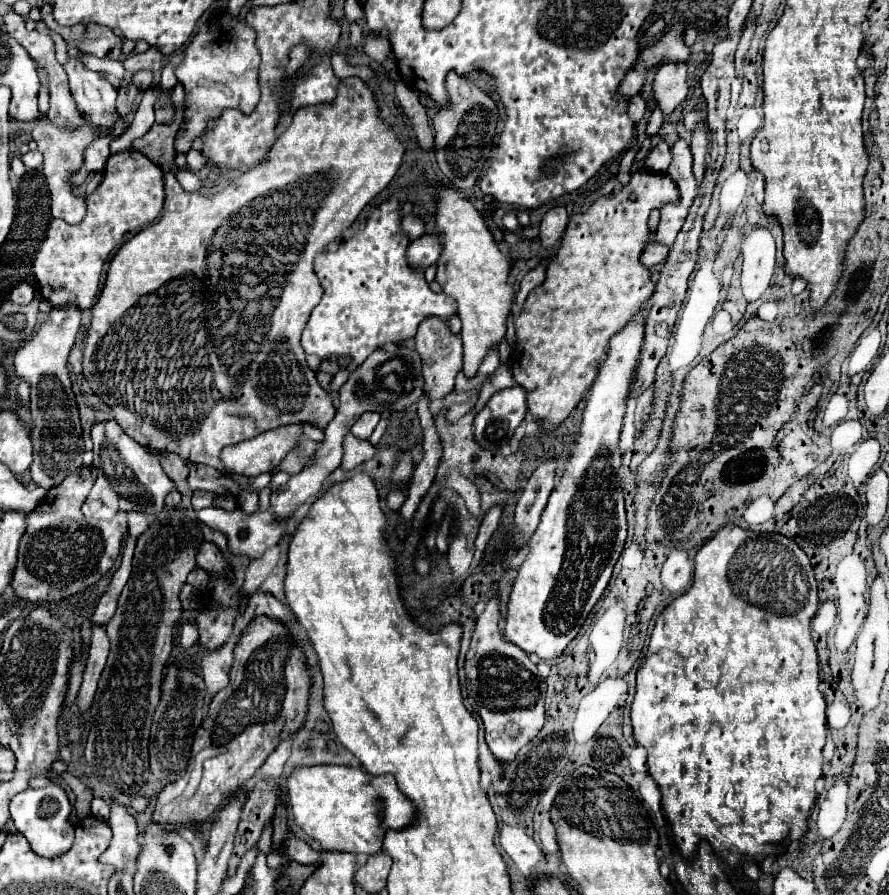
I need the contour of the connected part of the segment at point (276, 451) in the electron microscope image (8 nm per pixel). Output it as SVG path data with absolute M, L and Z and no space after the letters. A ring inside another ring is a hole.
M280 426L268 432L262 432L260 436L240 442L232 448L224 448L222 462L226 470L232 474L256 478L258 474L264 474L272 468L276 468L290 450L298 444L302 436L302 426Z

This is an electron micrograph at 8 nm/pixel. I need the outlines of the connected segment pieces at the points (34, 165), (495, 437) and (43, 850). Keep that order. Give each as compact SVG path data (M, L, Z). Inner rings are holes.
M30 150L28 154L20 156L27 170L38 170L43 163L43 156L38 150Z
M512 386L496 392L478 412L478 422L474 420L474 434L478 444L486 450L500 450L512 440L514 430L524 420L526 412L524 388Z
M50 784L46 788L28 788L24 792L18 792L10 800L10 816L14 820L16 830L24 834L32 852L36 852L42 858L56 858L72 848L74 824L70 822L70 814L72 804L64 788L60 788L58 784Z

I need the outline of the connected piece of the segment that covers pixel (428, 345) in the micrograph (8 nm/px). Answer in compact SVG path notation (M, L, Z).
M428 318L424 320L424 324L420 324L414 344L422 360L422 376L424 376L422 392L428 396L428 402L442 400L446 394L454 390L454 378L462 370L462 340L458 334L452 334L444 322Z

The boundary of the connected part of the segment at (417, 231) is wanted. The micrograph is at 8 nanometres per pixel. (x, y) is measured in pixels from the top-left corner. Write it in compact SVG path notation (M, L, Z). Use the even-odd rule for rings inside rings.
M416 214L404 216L404 218L402 218L402 228L404 228L404 232L408 234L410 240L416 240L416 238L420 238L420 236L424 234L424 222L422 222L422 218L416 216Z

